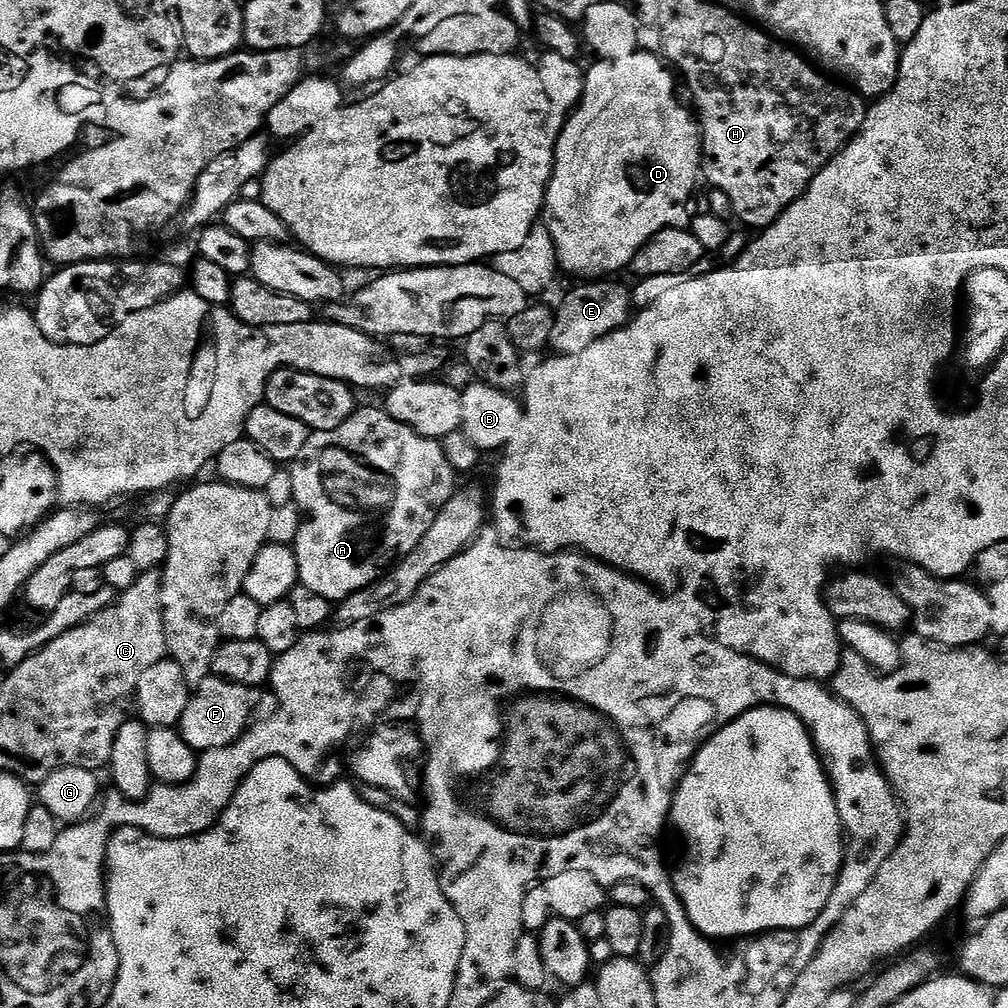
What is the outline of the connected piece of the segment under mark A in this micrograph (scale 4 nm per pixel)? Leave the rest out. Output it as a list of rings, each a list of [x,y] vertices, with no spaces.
[[[376,406],[376,408],[357,407],[356,412],[350,418],[346,418],[346,422],[342,422],[342,426],[338,426],[334,430],[326,430],[324,433],[328,435],[328,460],[322,456],[320,462],[322,462],[322,466],[328,466],[328,468],[322,468],[322,470],[328,470],[328,500],[326,500],[326,492],[324,492],[324,488],[320,486],[320,480],[318,480],[318,468],[320,468],[318,460],[312,460],[312,458],[316,458],[316,454],[320,450],[320,440],[322,440],[320,432],[312,432],[309,435],[306,446],[302,446],[302,454],[298,454],[298,458],[292,461],[290,465],[293,496],[291,496],[291,499],[303,516],[300,529],[296,535],[294,551],[298,558],[300,584],[314,590],[314,594],[322,594],[322,598],[339,602],[350,598],[350,594],[371,586],[374,581],[380,579],[382,570],[391,569],[402,557],[410,554],[410,550],[414,550],[414,546],[418,546],[418,542],[422,542],[422,538],[426,538],[426,530],[430,530],[430,526],[434,526],[434,518],[438,518],[442,506],[446,506],[446,502],[450,499],[452,493],[456,491],[458,474],[450,466],[450,462],[446,462],[446,454],[442,454],[440,441],[426,438],[422,434],[418,434],[410,426],[390,418],[390,414],[380,406]]]

